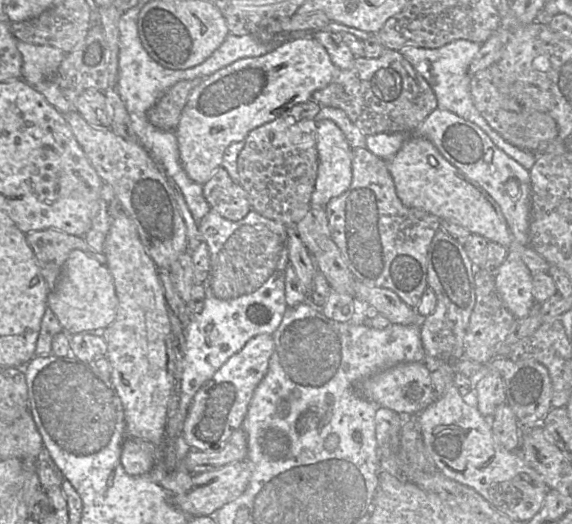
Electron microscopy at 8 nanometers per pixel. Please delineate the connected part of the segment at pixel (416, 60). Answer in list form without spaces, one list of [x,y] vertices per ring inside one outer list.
[[[466,39],[453,40],[439,48],[407,47],[400,49],[400,53],[412,64],[431,86],[437,98],[437,109],[451,111],[458,116],[480,126],[486,133],[492,130],[505,144],[508,143],[498,132],[487,123],[475,107],[470,84],[472,76],[469,66],[481,48],[482,43]]]

